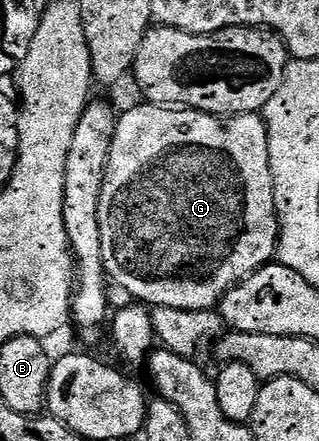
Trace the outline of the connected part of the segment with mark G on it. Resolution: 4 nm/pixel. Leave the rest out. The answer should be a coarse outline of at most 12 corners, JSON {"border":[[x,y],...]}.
{"border":[[139,103],[104,272],[216,309],[276,257],[263,116]]}

